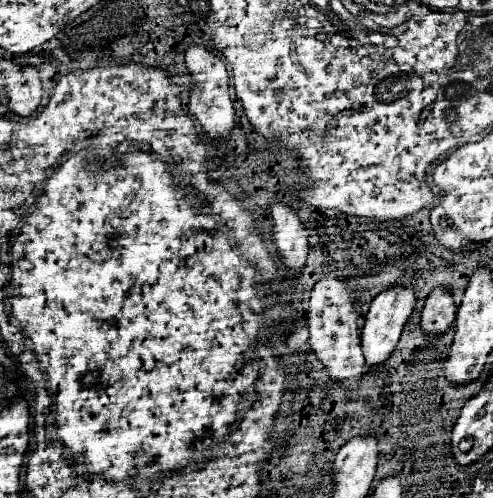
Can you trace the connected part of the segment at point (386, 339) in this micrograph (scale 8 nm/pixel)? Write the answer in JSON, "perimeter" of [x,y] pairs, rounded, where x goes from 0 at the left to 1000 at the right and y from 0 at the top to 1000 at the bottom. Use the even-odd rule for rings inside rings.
{"perimeter":[[[795,576],[787,584],[775,584],[751,612],[751,624],[738,641],[738,657],[730,669],[730,693],[734,693],[734,709],[742,717],[746,733],[775,733],[795,705],[803,701],[803,689],[811,685],[811,669],[819,649],[828,645],[828,637],[836,633],[844,616],[844,592],[832,576]]]}

